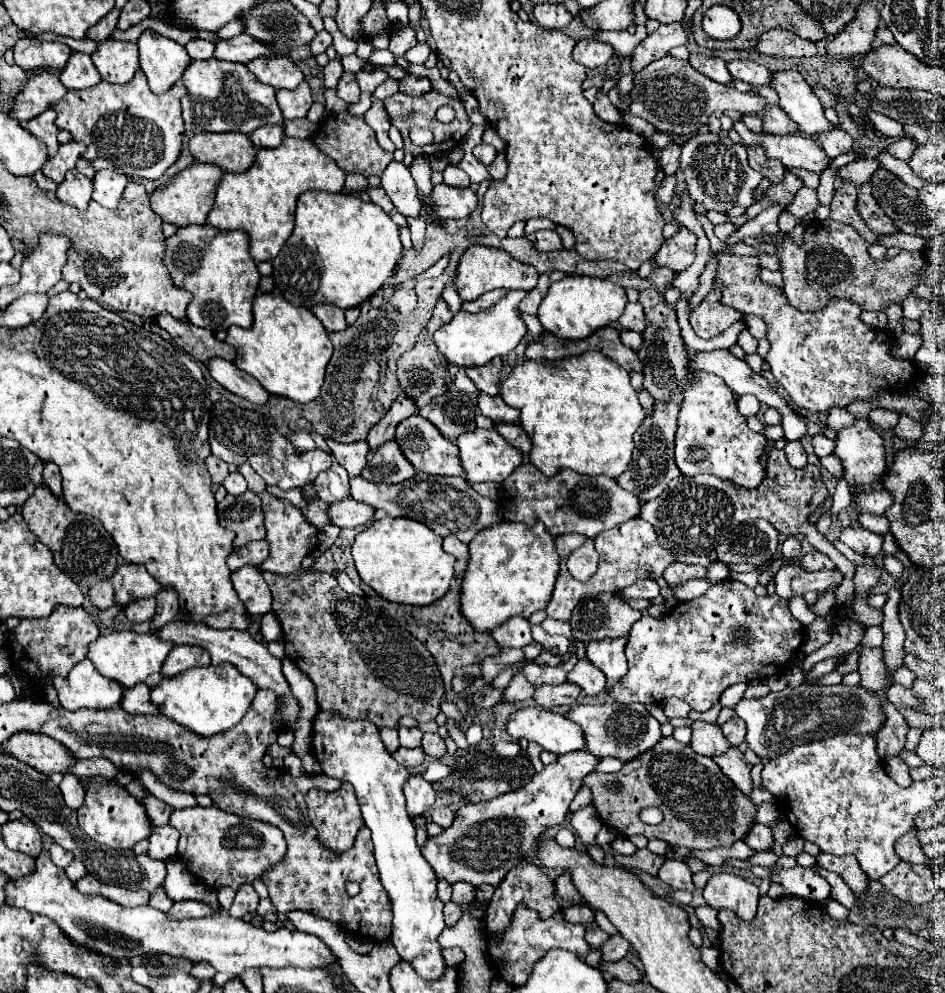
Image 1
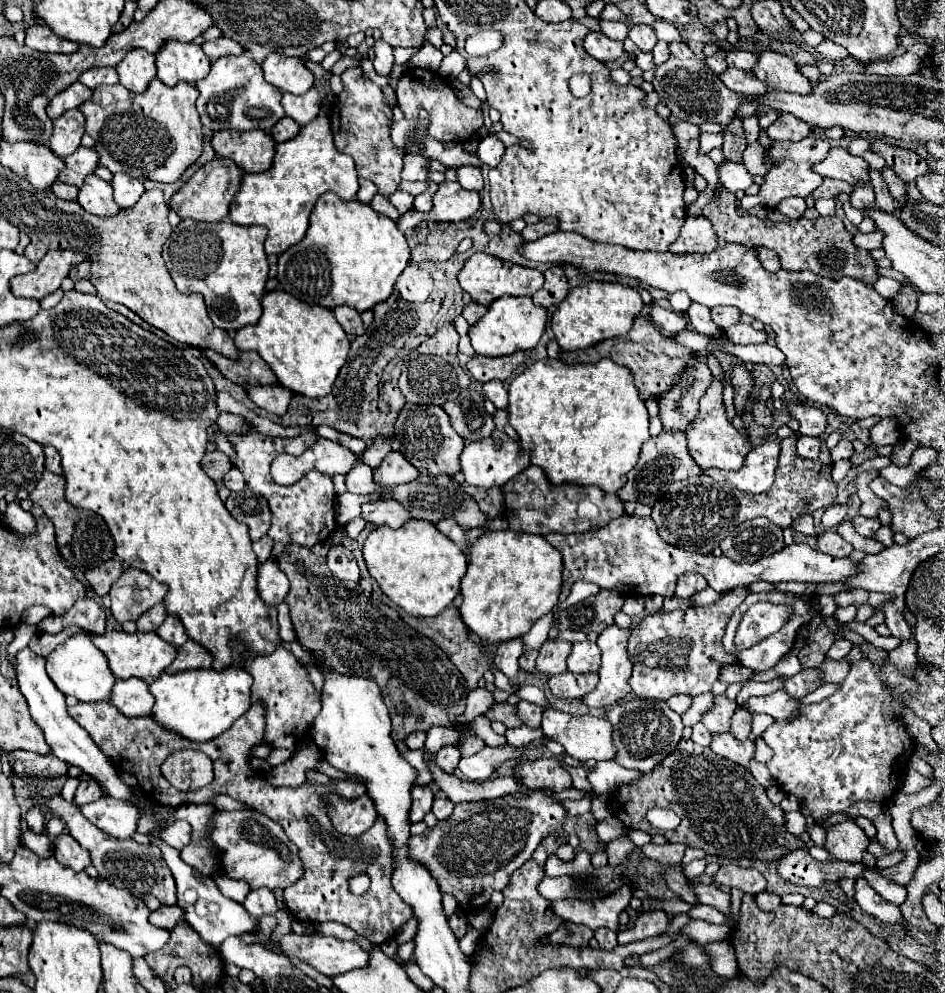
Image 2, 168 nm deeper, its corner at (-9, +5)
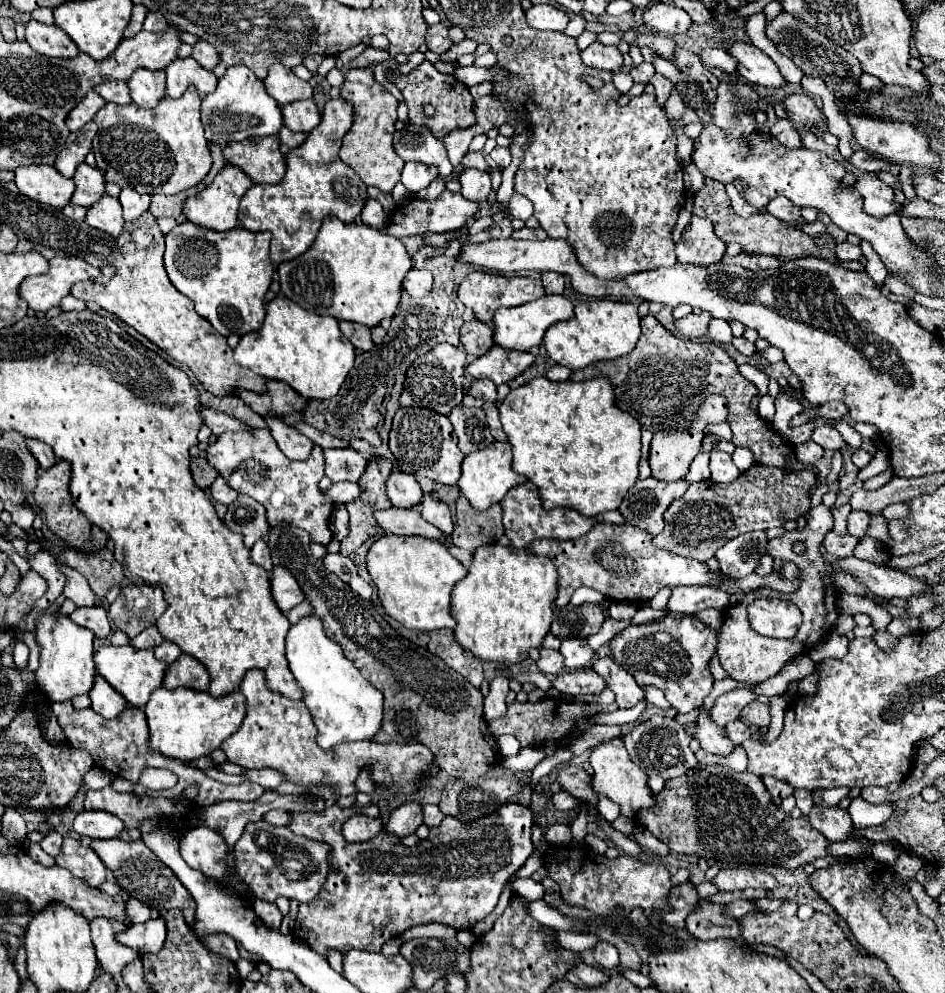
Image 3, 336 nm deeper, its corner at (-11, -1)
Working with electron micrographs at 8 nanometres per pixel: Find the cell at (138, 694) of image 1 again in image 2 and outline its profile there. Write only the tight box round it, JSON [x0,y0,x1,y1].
[107,679,153,715]

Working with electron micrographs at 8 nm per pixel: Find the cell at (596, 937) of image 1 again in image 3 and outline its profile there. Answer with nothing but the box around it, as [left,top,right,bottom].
[593,943,619,969]

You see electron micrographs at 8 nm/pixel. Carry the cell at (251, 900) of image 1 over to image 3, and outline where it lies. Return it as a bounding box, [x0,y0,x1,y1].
[253,899,283,927]

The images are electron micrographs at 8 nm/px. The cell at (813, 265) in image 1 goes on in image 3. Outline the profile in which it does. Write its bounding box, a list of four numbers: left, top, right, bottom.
[693,179,839,265]

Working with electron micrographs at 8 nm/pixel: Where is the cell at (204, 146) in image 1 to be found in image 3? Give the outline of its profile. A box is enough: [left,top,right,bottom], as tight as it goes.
[223,137,285,183]

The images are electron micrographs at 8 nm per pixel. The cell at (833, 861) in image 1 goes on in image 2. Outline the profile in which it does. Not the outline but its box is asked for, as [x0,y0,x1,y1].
[825,819,869,863]

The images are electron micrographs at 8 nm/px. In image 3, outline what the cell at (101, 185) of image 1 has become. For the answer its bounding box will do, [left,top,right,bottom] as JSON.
[119,189,149,221]

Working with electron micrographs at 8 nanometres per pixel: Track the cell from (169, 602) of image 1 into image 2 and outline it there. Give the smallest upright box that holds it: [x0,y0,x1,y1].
[157,617,187,647]

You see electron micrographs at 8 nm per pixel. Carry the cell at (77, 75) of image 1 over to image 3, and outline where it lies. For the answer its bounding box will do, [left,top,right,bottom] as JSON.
[95,79,131,105]

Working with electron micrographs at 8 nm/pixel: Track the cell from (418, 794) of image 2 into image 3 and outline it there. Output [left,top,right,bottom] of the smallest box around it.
[385,801,423,837]

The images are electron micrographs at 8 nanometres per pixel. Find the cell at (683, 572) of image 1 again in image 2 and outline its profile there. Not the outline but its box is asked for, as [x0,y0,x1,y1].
[675,573,707,599]

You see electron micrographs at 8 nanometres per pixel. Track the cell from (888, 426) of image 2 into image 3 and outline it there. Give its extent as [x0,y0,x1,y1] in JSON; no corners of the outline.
[859,447,891,481]

